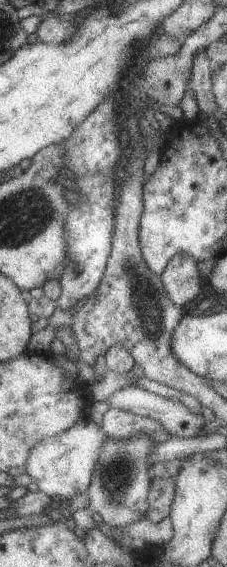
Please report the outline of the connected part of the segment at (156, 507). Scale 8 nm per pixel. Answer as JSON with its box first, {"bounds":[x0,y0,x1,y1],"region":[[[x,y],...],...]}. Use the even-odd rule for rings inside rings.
{"bounds":[147,478,176,523],"region":[[[171,478],[152,479],[148,502],[150,505],[147,518],[153,523],[163,521],[165,517],[170,517],[172,503],[176,492],[176,481]]]}

